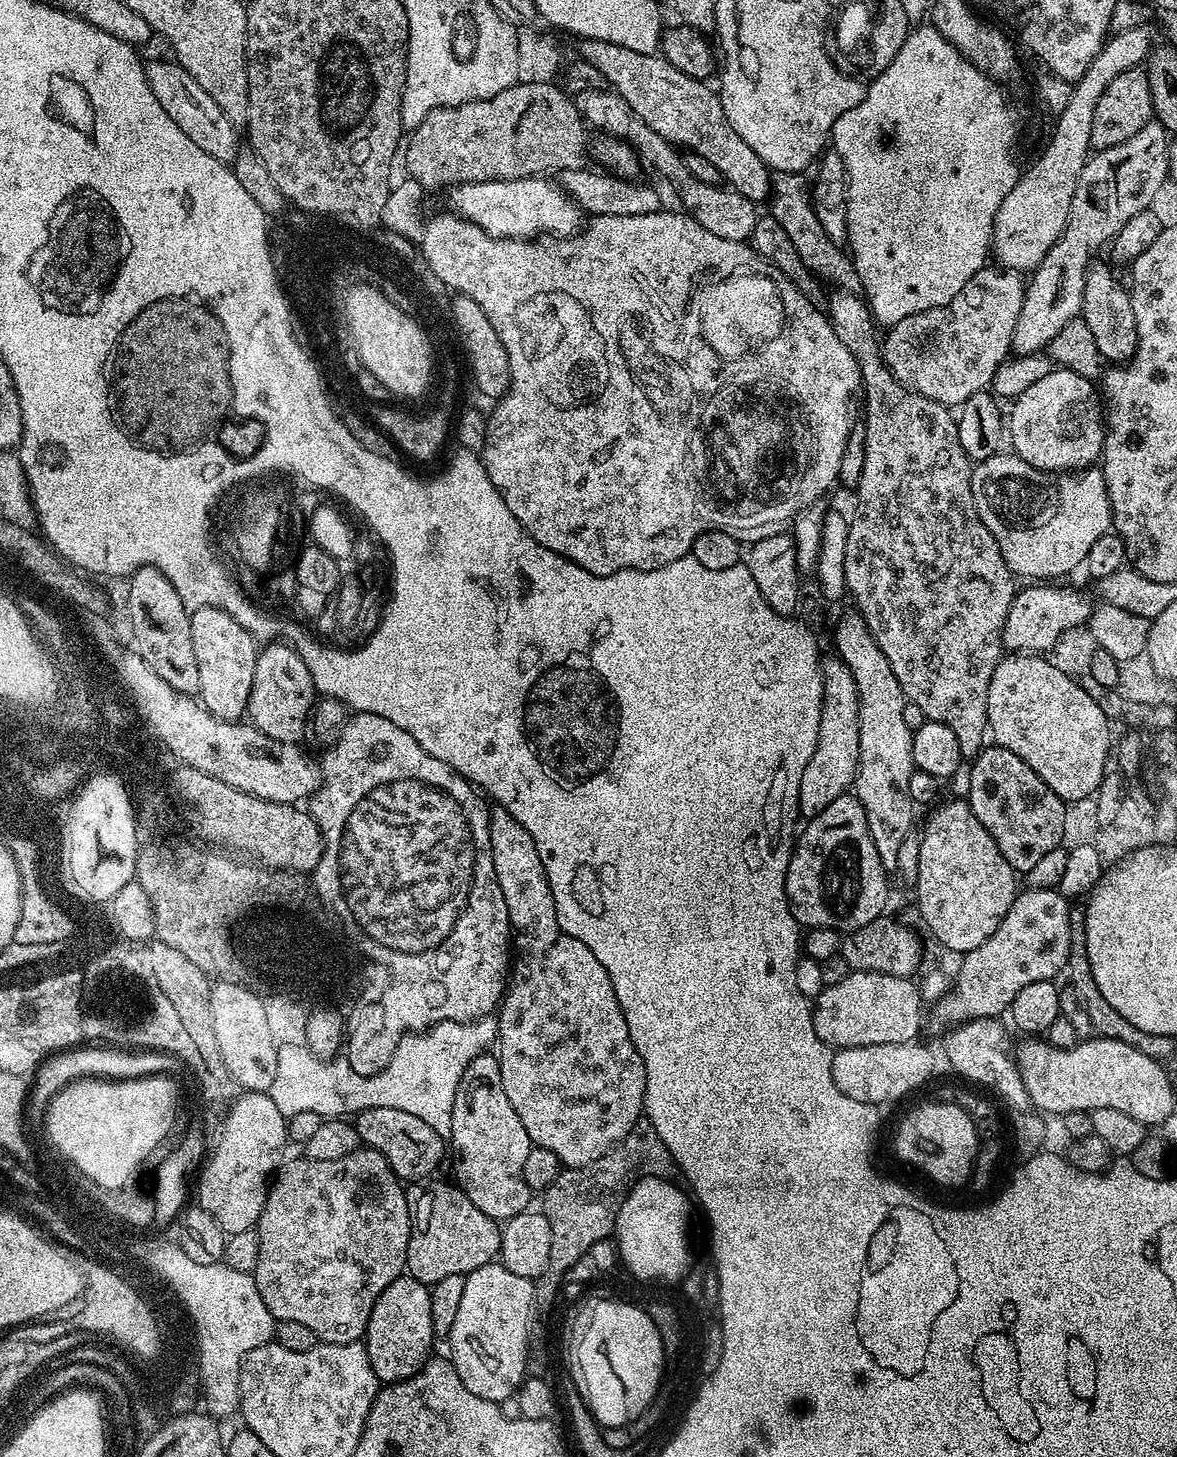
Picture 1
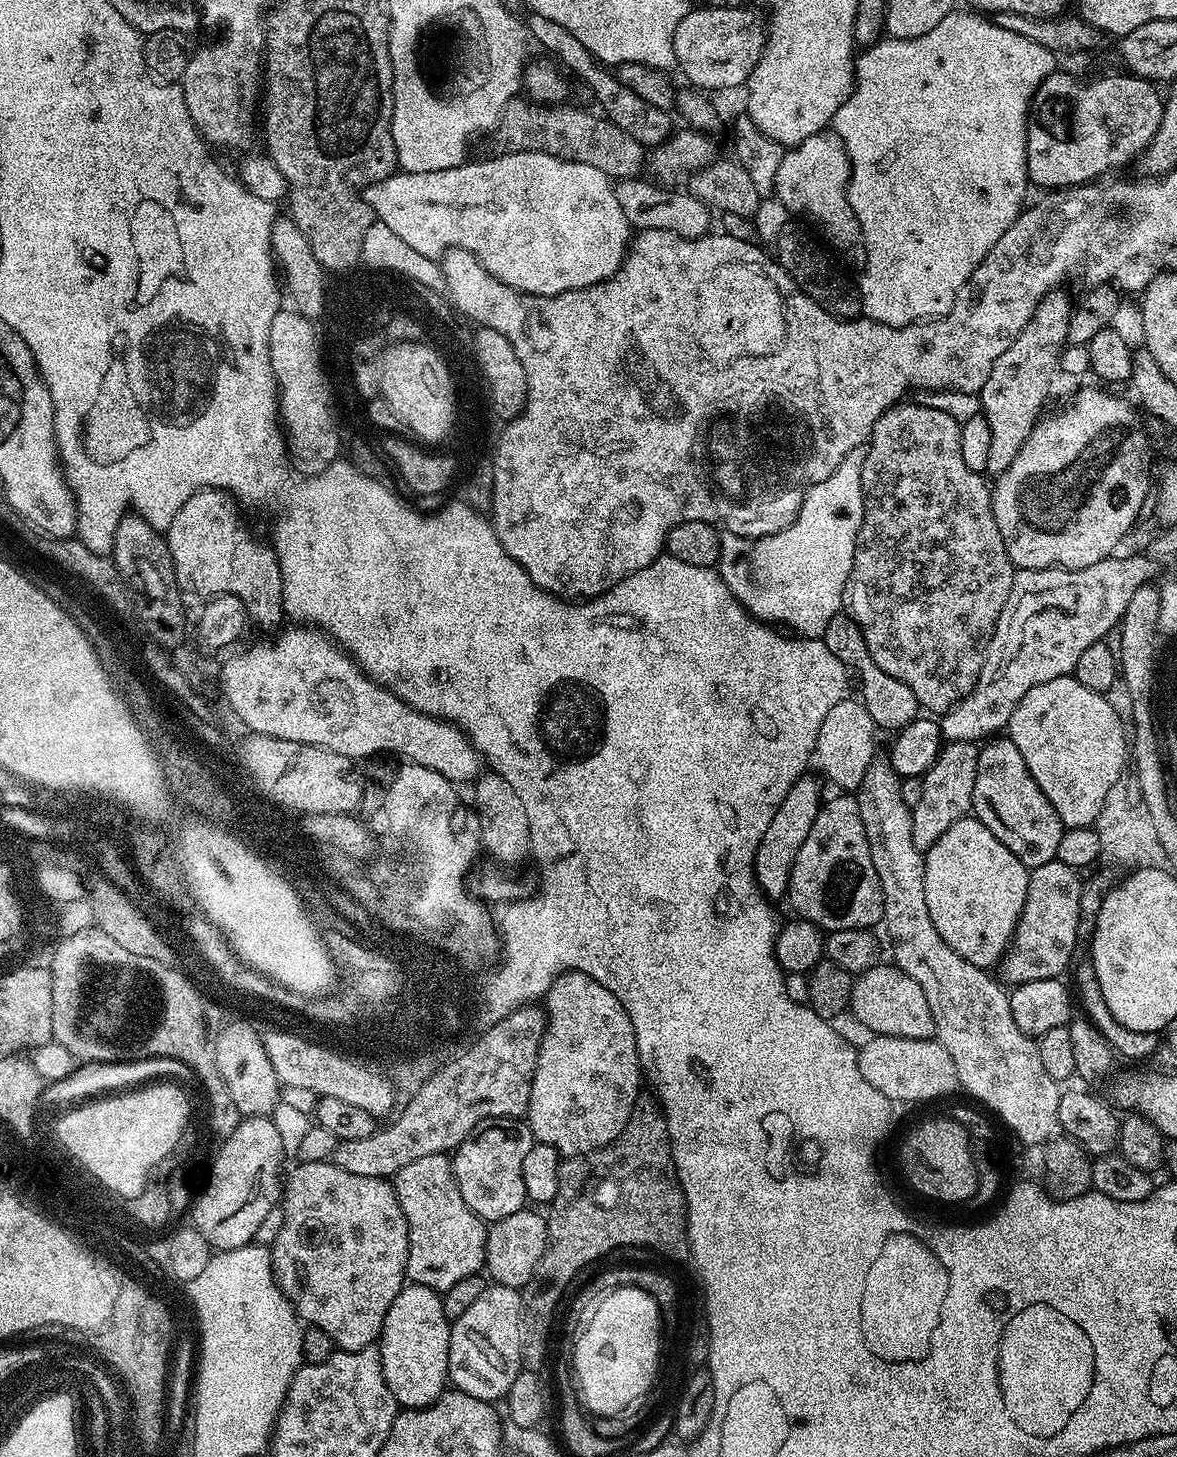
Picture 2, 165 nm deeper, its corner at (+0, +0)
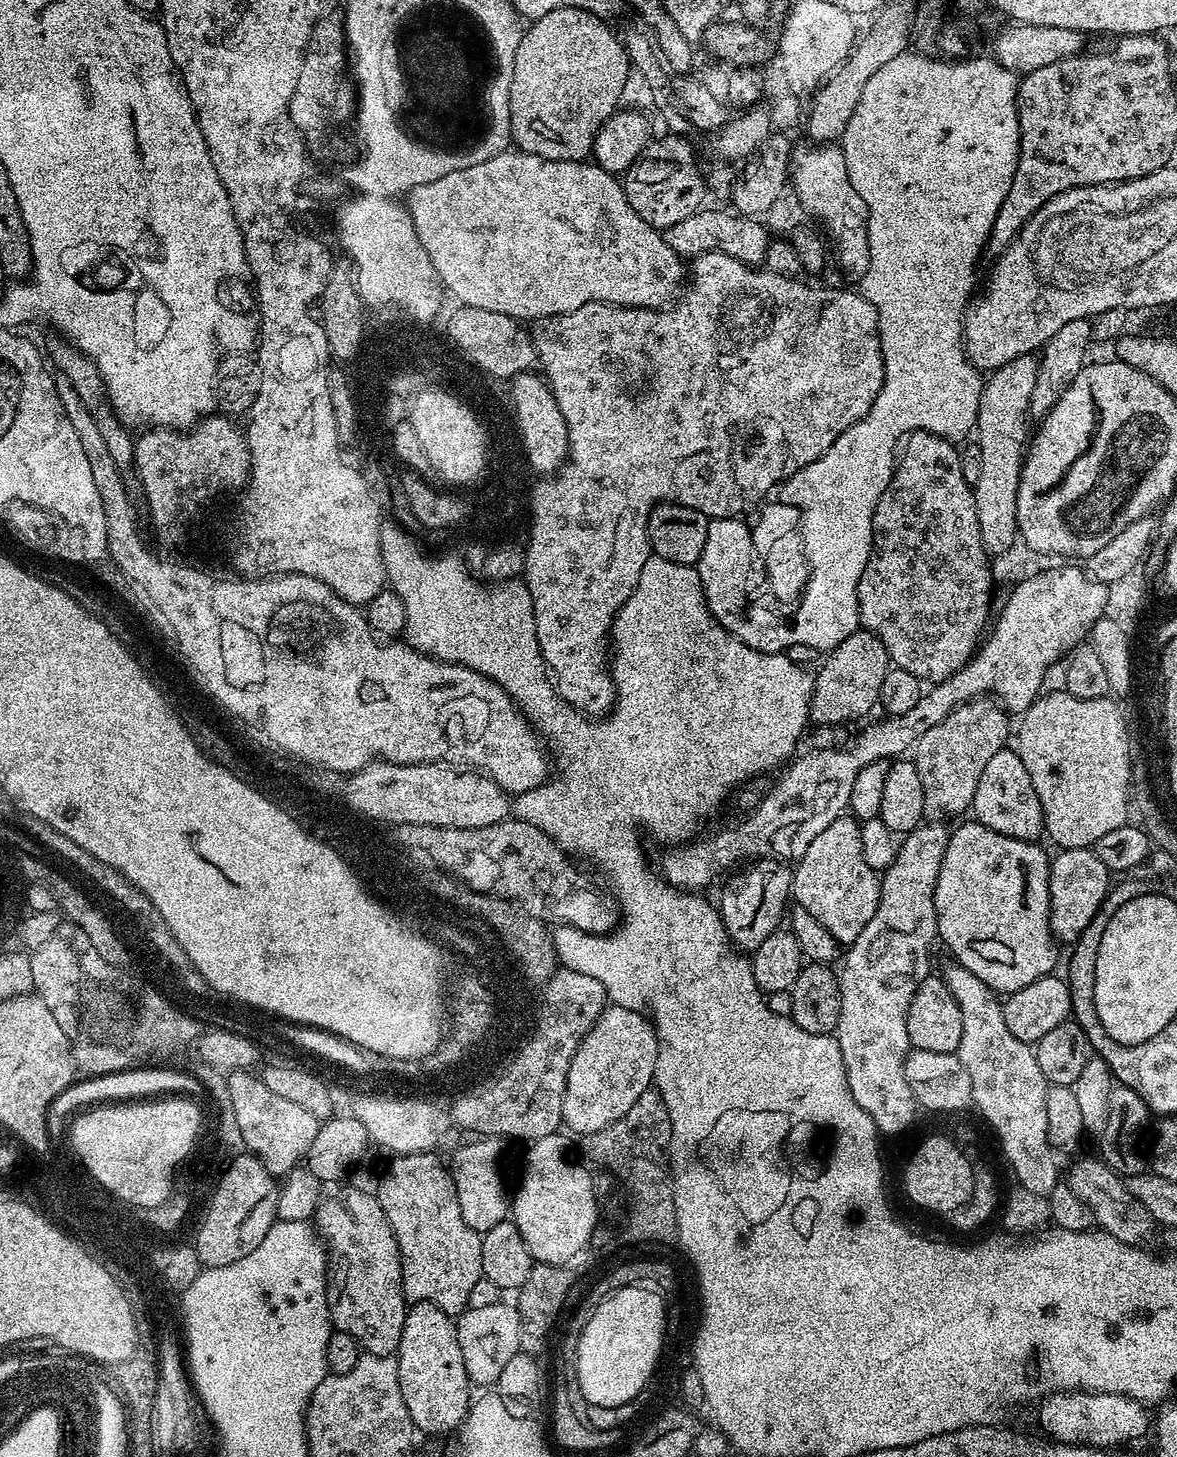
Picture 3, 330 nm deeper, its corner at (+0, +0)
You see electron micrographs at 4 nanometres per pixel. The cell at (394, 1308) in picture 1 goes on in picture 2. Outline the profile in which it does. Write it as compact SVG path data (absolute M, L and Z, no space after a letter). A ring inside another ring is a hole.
M405 1283L386 1314L378 1347L382 1374L397 1405L406 1408L431 1408L449 1387L448 1355L452 1326L444 1309L441 1293L421 1284Z

